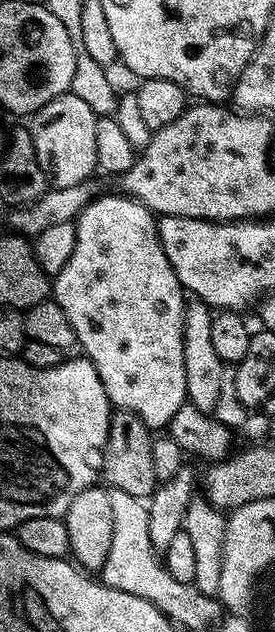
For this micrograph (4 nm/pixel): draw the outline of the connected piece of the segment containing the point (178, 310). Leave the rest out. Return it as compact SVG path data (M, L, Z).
M100 194L86 209L79 213L75 224L75 249L69 262L65 262L65 266L53 277L53 299L61 306L61 310L65 310L65 318L69 318L79 339L78 347L87 351L84 352L86 359L90 360L97 370L112 405L116 409L137 414L152 430L163 430L170 425L173 414L177 414L177 410L181 410L181 406L187 403L185 362L183 361L183 313L185 311L183 296L185 297L185 289L179 284L177 274L159 241L156 214L146 205L132 200L130 196L118 195Z

